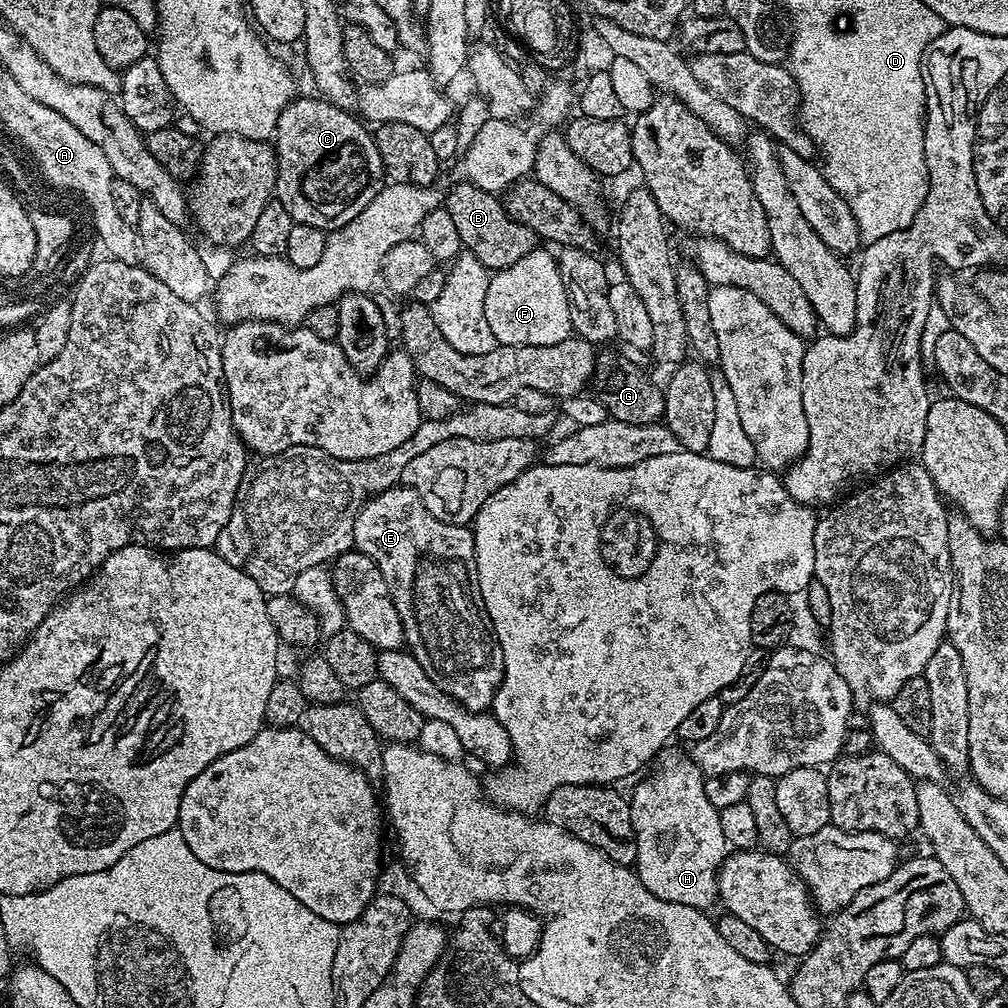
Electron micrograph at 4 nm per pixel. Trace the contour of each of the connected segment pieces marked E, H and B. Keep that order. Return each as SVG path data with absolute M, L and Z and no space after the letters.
M397 486L387 488L384 492L379 492L377 496L369 496L360 507L354 518L354 548L355 551L369 556L378 566L378 570L382 570L382 578L386 578L390 598L394 598L394 610L398 610L398 618L404 627L404 643L407 651L411 652L414 658L418 658L422 670L426 670L426 674L430 674L430 682L434 682L434 686L438 686L438 690L445 692L451 700L456 700L463 708L468 708L472 712L483 712L491 709L496 688L504 677L504 667L502 666L502 650L498 646L496 635L492 632L488 617L484 615L484 605L480 603L476 551L474 550L471 527L463 524L447 524L438 518L434 518L434 514L430 514L430 510L426 510L422 498L418 498L418 494L413 488Z
M672 751L660 753L658 763L630 795L636 835L634 871L650 894L666 902L708 910L720 895L720 868L730 849L722 838L720 809L710 806L710 798L706 798L704 773L687 751Z
M465 180L458 182L445 193L444 207L457 227L463 249L469 255L478 258L493 272L508 268L537 247L538 237L534 231L511 218L503 201L495 193L484 191Z

